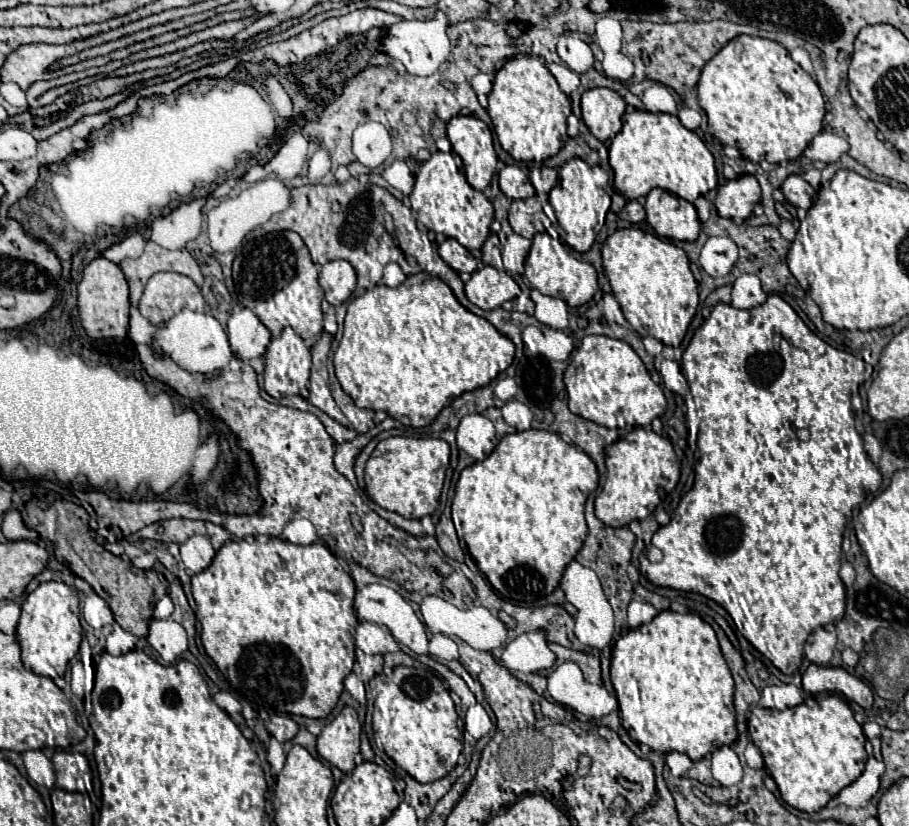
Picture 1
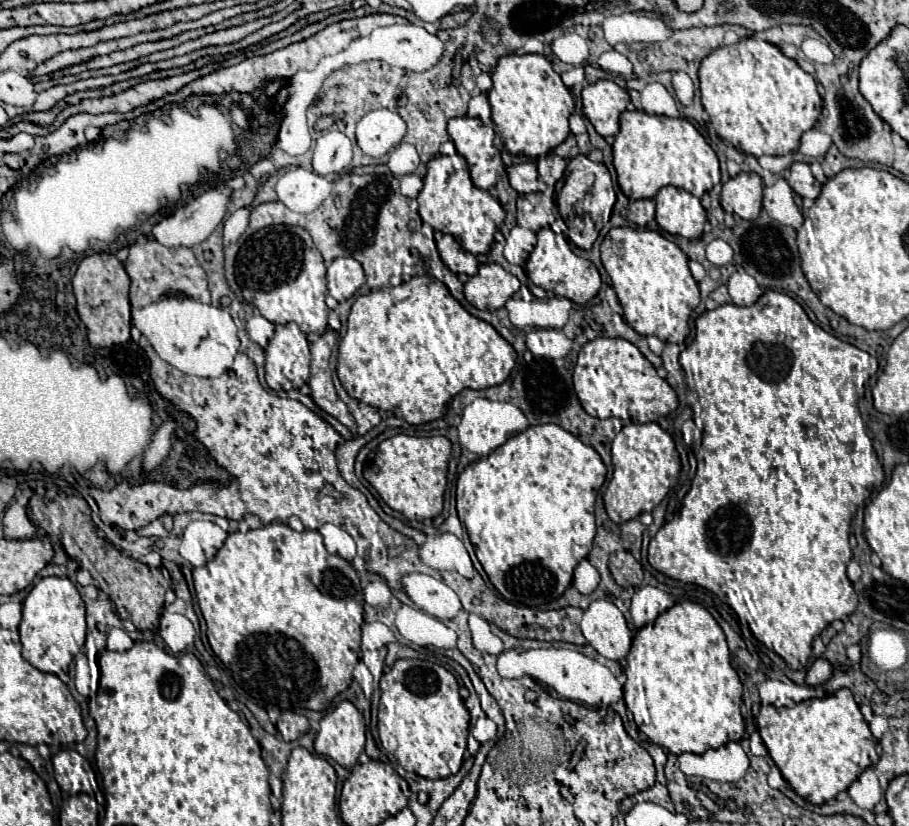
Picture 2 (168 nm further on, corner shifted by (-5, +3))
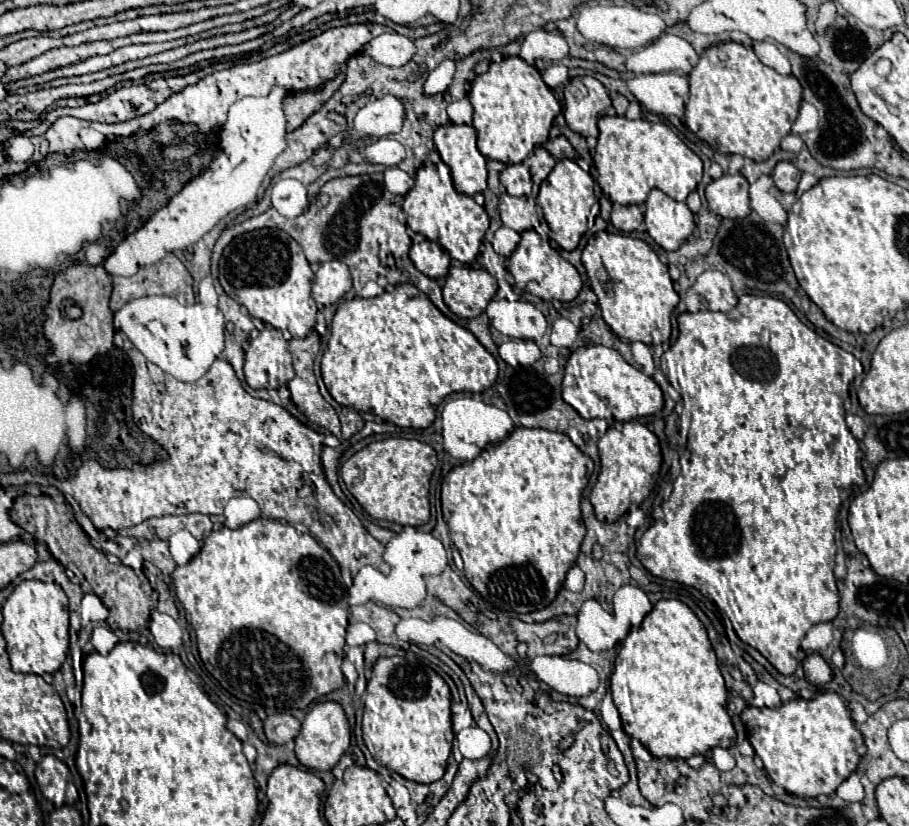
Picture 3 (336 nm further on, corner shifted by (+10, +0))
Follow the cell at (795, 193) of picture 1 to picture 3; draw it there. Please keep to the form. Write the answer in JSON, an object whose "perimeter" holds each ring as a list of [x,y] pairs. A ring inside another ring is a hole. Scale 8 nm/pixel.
{"perimeter":[[[778,162],[776,168],[774,168],[774,172],[772,172],[774,184],[782,192],[796,192],[800,176],[802,176],[802,172],[792,162]]]}

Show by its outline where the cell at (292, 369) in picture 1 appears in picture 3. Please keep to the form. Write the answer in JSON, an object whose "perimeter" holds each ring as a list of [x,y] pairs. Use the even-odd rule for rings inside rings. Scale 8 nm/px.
{"perimeter":[[[266,328],[250,340],[244,358],[244,376],[250,388],[278,388],[294,378],[292,354],[282,332]]]}

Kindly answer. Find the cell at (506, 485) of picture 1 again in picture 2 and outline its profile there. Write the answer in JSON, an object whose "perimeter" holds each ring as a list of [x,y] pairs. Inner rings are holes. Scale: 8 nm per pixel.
{"perimeter":[[[553,423],[533,425],[513,435],[491,455],[463,469],[457,479],[459,519],[469,533],[479,563],[503,599],[513,605],[539,607],[563,595],[573,579],[573,569],[591,549],[595,537],[595,493],[605,481],[605,473],[607,469],[593,447],[583,445],[577,437]]]}

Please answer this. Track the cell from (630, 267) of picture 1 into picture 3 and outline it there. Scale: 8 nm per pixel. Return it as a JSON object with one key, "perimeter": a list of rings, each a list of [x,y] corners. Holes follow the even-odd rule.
{"perimeter":[[[598,232],[588,240],[588,244],[582,252],[582,264],[586,268],[590,288],[598,296],[598,306],[600,306],[602,318],[618,338],[628,340],[628,342],[644,342],[648,346],[668,342],[670,316],[678,304],[678,294],[676,294],[674,284],[668,276],[668,268],[658,260],[656,252],[646,242],[626,236],[626,234]]]}

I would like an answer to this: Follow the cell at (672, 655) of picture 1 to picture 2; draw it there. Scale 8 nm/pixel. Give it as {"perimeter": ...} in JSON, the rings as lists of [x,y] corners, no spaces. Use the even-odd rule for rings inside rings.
{"perimeter":[[[691,601],[677,603],[671,609],[667,609],[663,615],[659,615],[659,619],[655,619],[655,623],[647,625],[647,627],[641,627],[635,633],[633,643],[631,643],[631,651],[627,655],[625,677],[627,677],[627,681],[623,685],[623,701],[625,701],[627,709],[633,713],[633,721],[637,725],[637,729],[641,733],[645,733],[649,737],[649,741],[661,745],[663,749],[667,749],[673,755],[679,755],[683,751],[701,755],[701,753],[705,753],[711,747],[721,747],[721,745],[725,745],[729,741],[739,741],[743,737],[743,733],[745,733],[745,723],[743,723],[743,717],[741,717],[741,693],[743,693],[743,685],[739,681],[737,671],[731,667],[731,659],[729,659],[729,649],[727,649],[725,635],[723,635],[721,627],[717,625],[717,621],[713,619],[713,615],[707,609],[703,609],[701,605],[697,605],[697,603],[691,603]]]}

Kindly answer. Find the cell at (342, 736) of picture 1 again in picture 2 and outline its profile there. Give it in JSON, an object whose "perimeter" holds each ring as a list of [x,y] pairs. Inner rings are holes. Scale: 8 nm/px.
{"perimeter":[[[341,701],[335,711],[327,713],[321,719],[321,729],[319,729],[317,739],[315,739],[315,751],[319,755],[331,757],[341,767],[349,769],[357,763],[363,749],[365,749],[365,721],[363,721],[363,715],[359,713],[359,709],[351,701]]]}

